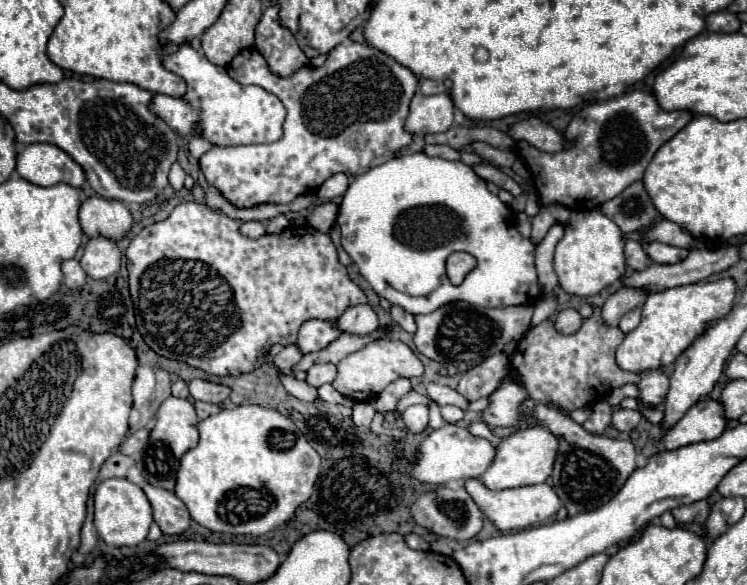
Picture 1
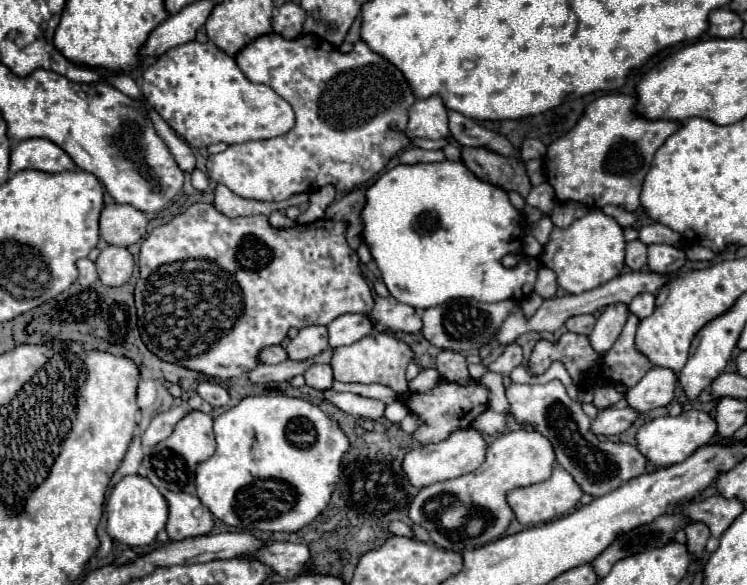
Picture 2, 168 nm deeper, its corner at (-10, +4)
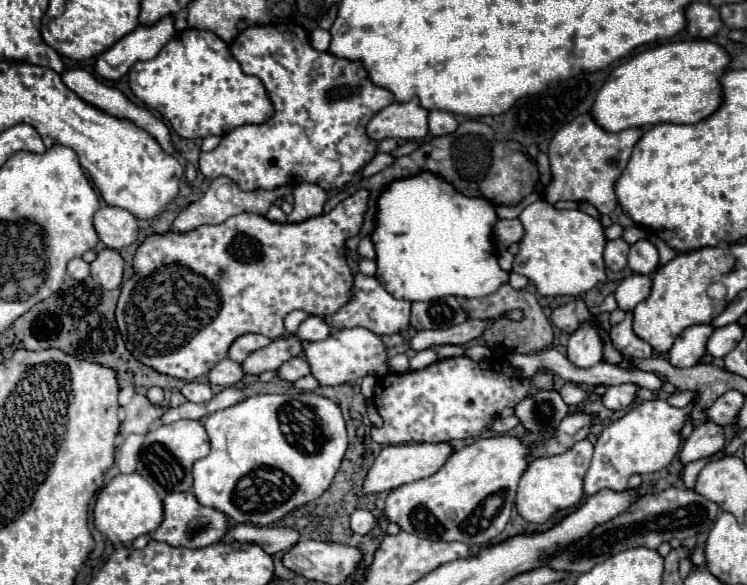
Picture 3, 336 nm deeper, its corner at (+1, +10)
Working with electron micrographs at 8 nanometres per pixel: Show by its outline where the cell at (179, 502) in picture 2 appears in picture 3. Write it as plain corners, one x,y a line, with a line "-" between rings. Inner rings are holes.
191,491
169,493
163,499
163,507
165,507
165,515
161,525
153,533
155,541
161,541
173,547
207,547
217,543
227,531
227,517
215,509
199,505

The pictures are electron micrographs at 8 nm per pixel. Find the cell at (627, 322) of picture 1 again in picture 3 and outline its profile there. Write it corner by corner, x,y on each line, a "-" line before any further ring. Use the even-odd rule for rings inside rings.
631,275
623,279
615,291
615,299
619,309
633,311
641,301
645,301
651,293
651,277
649,275

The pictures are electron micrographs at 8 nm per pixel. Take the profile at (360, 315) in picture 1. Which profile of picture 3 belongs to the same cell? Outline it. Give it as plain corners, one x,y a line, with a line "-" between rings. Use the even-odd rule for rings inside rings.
309,317
309,319
305,319
305,321
301,323
297,335
299,335
303,341
313,343
313,341
321,341
321,339
329,337
329,335
331,335
331,327
329,327
327,321
321,319
321,317

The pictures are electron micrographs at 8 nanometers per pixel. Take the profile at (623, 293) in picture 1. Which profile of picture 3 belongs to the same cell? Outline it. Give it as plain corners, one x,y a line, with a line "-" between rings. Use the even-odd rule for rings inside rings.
593,317
585,321
575,333
571,333
567,345
567,357
577,367
593,367
603,361
603,337
601,337
601,321

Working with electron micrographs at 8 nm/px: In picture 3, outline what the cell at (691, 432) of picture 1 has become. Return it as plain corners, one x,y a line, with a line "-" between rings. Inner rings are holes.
655,399
637,405
619,421
607,425
595,443
593,461
583,485
585,495
593,495
599,489
623,491
627,487
629,475
653,473
667,467
683,445
681,429
685,427
685,417
687,409
675,409
667,405
667,401

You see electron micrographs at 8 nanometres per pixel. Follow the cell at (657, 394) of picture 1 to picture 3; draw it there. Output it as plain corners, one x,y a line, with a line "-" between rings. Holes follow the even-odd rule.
623,383
623,385
613,385
613,387
607,387
607,393
603,395
603,405
607,409
627,409
635,395
637,395
637,385
635,383

